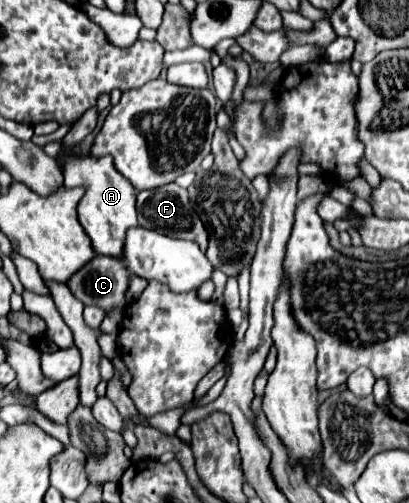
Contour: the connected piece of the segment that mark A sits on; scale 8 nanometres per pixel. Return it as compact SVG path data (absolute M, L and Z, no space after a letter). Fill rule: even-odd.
M63 140L49 142L43 148L51 158L59 158L65 162L65 188L75 188L75 186L85 186L85 194L79 200L79 220L81 226L85 228L87 236L93 242L93 250L97 254L107 254L107 256L117 256L121 258L121 246L125 240L125 232L131 226L137 226L137 216L135 216L135 188L129 184L125 176L117 172L113 166L111 156L77 156L71 152L69 146L63 144Z

